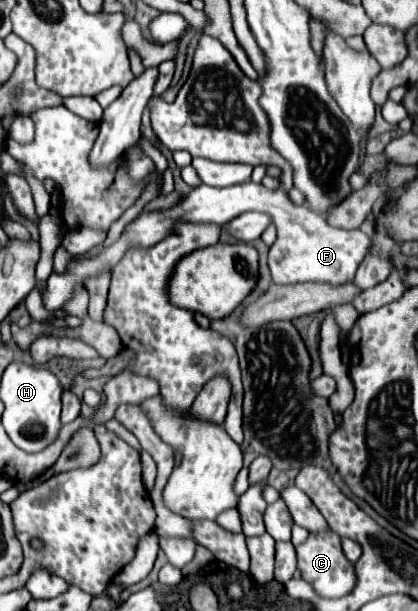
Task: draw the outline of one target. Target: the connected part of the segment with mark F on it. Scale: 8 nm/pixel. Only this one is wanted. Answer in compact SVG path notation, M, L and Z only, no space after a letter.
M243 182L227 188L209 188L205 184L193 188L187 196L183 196L175 206L163 212L145 212L135 222L131 222L121 238L107 246L103 252L93 258L85 258L67 266L65 274L53 272L47 280L47 288L43 292L43 306L49 314L63 310L63 306L75 296L75 288L85 288L87 280L97 278L103 270L111 270L119 264L119 260L133 248L151 248L165 240L177 224L217 224L225 226L233 218L243 212L265 210L273 214L273 224L277 228L277 242L269 250L269 268L275 284L297 284L297 282L329 282L329 284L345 284L351 282L361 260L369 250L369 234L363 230L341 230L329 226L321 216L313 214L305 206L295 206L287 192L265 190L263 184Z

